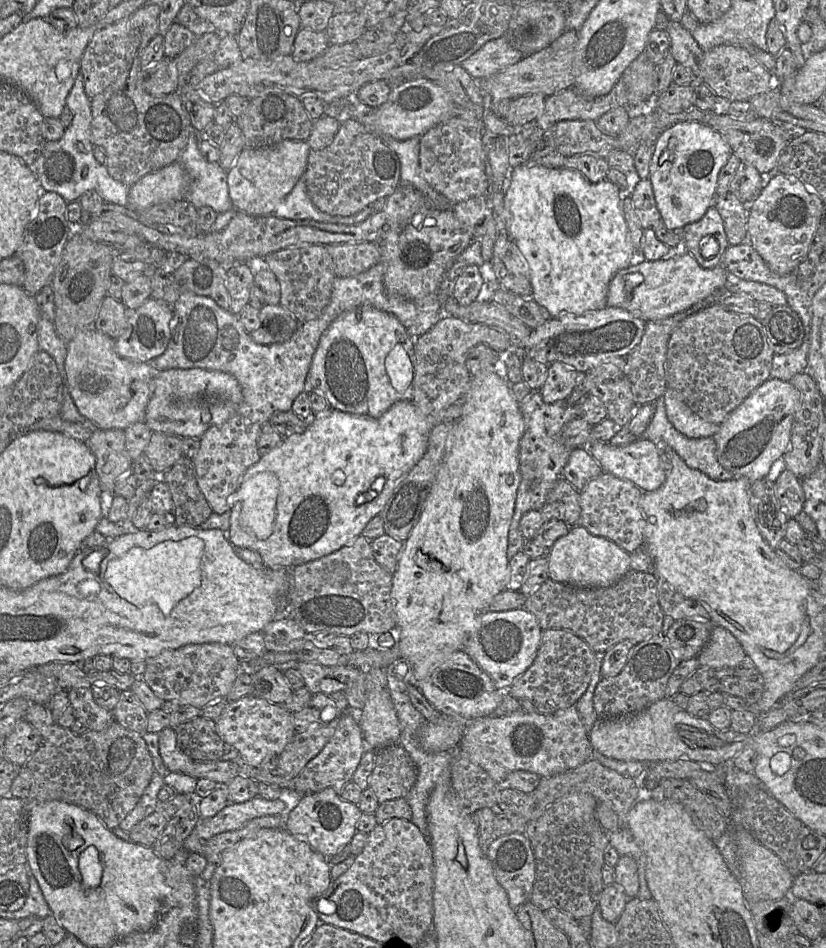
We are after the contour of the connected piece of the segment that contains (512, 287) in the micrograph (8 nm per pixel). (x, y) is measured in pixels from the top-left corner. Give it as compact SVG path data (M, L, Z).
M508 231L497 235L493 248L493 268L499 285L523 299L532 299L533 288L527 261L510 240Z

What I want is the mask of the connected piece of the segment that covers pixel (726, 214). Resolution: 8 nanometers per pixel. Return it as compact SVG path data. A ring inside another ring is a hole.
M727 192L717 199L715 207L723 220L729 245L734 246L748 241L748 205L741 202L734 194Z

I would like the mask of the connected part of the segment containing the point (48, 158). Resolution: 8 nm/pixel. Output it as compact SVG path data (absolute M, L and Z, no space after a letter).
M79 72L66 98L66 106L73 112L71 124L65 128L63 136L56 141L45 141L33 168L43 192L55 192L66 202L79 201L89 190L95 190L105 203L130 206L128 194L130 186L112 178L105 165L99 163L93 155L91 141L91 99L84 90L83 76Z

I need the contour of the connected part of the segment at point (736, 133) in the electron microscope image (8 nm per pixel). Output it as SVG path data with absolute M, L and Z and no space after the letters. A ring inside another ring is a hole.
M712 113L707 125L721 134L729 144L732 154L737 156L740 162L754 166L760 174L774 170L779 156L788 142L796 135L806 132L803 128L782 129L777 124L762 117L756 117L748 122L740 121L726 113Z

